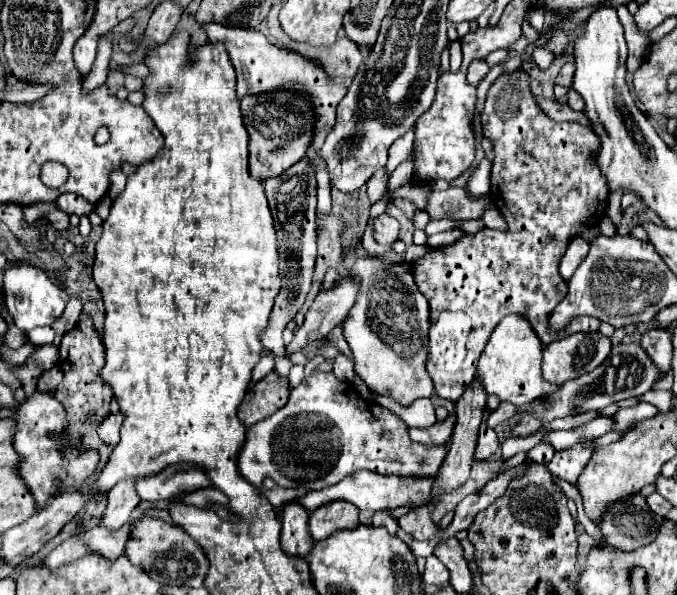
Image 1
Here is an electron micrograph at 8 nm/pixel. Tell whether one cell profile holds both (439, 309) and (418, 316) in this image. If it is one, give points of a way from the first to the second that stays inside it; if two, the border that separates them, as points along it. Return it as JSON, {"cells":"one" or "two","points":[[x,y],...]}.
{"cells":"two","points":[[411,265],[414,282],[418,290],[429,302],[431,326],[429,329],[429,354],[426,368],[430,378],[433,380],[435,392]]}

